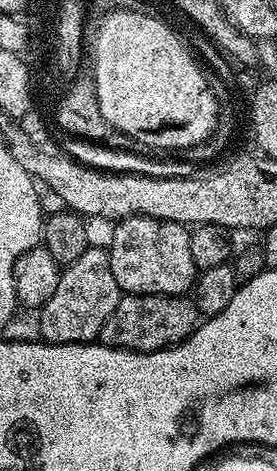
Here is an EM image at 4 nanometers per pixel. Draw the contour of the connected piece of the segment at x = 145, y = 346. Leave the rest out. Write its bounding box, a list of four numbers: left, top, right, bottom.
[98,294,201,351]

